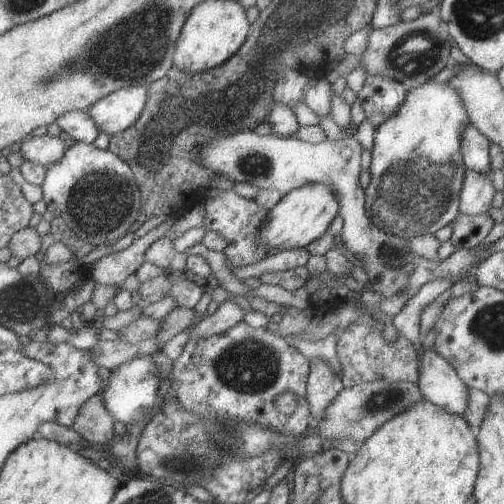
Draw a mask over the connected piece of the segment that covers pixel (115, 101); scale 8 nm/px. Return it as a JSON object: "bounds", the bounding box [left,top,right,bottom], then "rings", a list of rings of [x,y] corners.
{"bounds":[85,86,147,136],"rings":[[[147,86],[115,89],[113,92],[98,98],[92,105],[86,108],[85,112],[93,119],[99,132],[104,132],[110,136],[133,124],[133,121],[139,116],[143,108],[145,99],[147,98],[146,94]]]}

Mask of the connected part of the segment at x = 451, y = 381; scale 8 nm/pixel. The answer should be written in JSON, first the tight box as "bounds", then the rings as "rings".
{"bounds":[417,347,467,414],"rings":[[[432,347],[430,349],[421,349],[418,359],[418,379],[417,384],[422,394],[422,398],[442,408],[445,412],[451,414],[460,414],[466,407],[467,387],[464,382],[456,375],[453,367]]]}

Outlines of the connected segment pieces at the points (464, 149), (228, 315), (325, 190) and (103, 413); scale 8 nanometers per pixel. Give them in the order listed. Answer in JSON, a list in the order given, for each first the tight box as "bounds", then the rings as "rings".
[{"bounds":[460,122,493,174],"rings":[[[470,122],[465,125],[460,134],[460,153],[465,168],[491,174],[493,170],[490,168],[488,155],[490,143],[490,140]]]},{"bounds":[189,299,245,337],"rings":[[[231,299],[224,300],[218,304],[216,310],[210,316],[203,318],[191,330],[189,337],[208,337],[225,332],[227,327],[237,324],[242,320],[245,311]]]},{"bounds":[258,183,338,254],"rings":[[[305,183],[299,188],[291,189],[266,212],[264,221],[258,230],[258,244],[262,245],[266,252],[274,254],[290,248],[306,247],[309,242],[319,238],[325,231],[329,223],[338,214],[338,202],[333,196],[332,190],[323,183]]]},{"bounds":[70,393,114,447],"rings":[[[99,393],[90,396],[76,412],[70,426],[86,443],[94,447],[104,447],[113,434],[114,418],[105,410]]]}]

